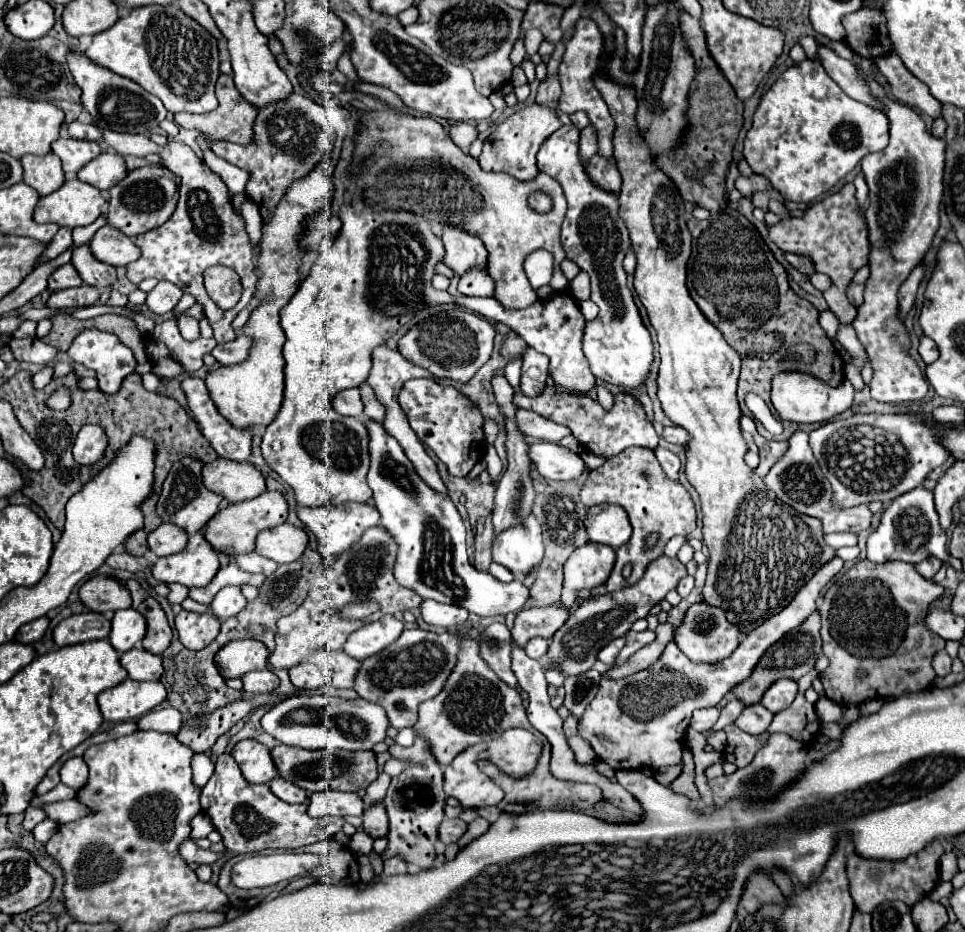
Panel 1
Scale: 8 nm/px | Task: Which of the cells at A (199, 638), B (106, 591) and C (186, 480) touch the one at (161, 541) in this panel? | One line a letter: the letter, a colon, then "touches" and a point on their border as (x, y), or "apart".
A: apart
B: apart
C: touches (178, 526)

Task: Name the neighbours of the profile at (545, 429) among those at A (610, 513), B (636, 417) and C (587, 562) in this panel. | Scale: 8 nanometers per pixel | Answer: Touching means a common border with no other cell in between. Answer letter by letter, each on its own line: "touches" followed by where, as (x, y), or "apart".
A: apart
B: touches (548, 418)
C: apart

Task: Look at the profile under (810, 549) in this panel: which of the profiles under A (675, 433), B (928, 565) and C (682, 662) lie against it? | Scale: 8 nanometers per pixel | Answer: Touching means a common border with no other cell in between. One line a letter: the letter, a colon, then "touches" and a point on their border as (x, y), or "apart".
A: touches (685, 431)
B: apart
C: touches (792, 599)

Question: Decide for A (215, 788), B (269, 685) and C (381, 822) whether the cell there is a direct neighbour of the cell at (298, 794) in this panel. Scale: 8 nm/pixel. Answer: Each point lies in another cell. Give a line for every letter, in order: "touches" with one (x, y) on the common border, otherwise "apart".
A: touches (282, 799)
B: apart
C: apart

